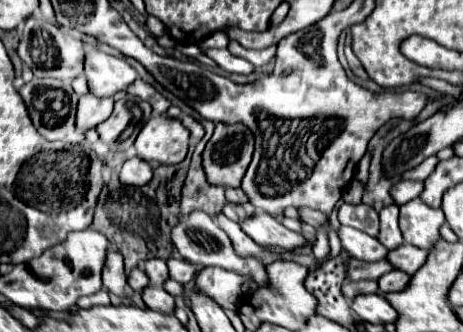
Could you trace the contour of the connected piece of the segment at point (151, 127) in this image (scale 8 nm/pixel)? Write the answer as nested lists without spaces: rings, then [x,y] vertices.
[[[163,114],[163,116],[151,118],[141,128],[141,132],[139,132],[137,140],[135,140],[135,150],[137,150],[139,158],[147,160],[155,169],[160,164],[179,164],[185,158],[185,154],[187,154],[187,140],[189,140],[189,132],[181,124],[181,120],[169,118],[167,114]]]

